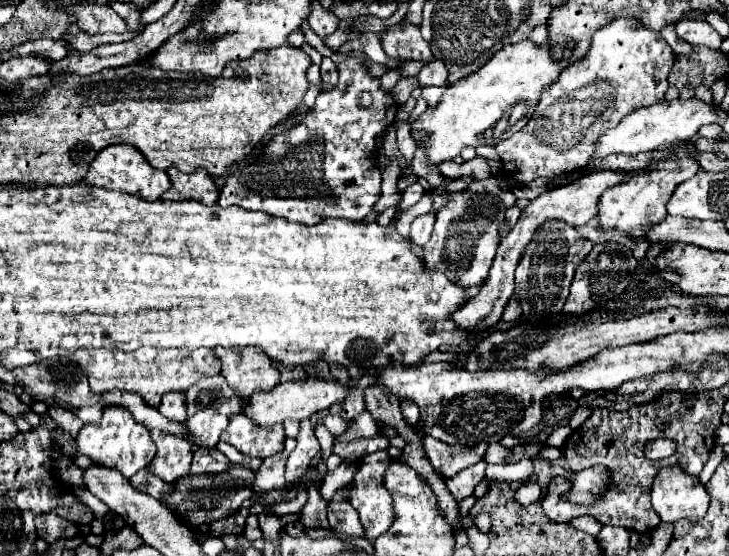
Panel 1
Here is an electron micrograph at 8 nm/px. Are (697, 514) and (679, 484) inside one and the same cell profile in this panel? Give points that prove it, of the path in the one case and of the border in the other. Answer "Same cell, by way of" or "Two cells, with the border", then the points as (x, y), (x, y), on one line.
Same cell, by way of (700, 509)

